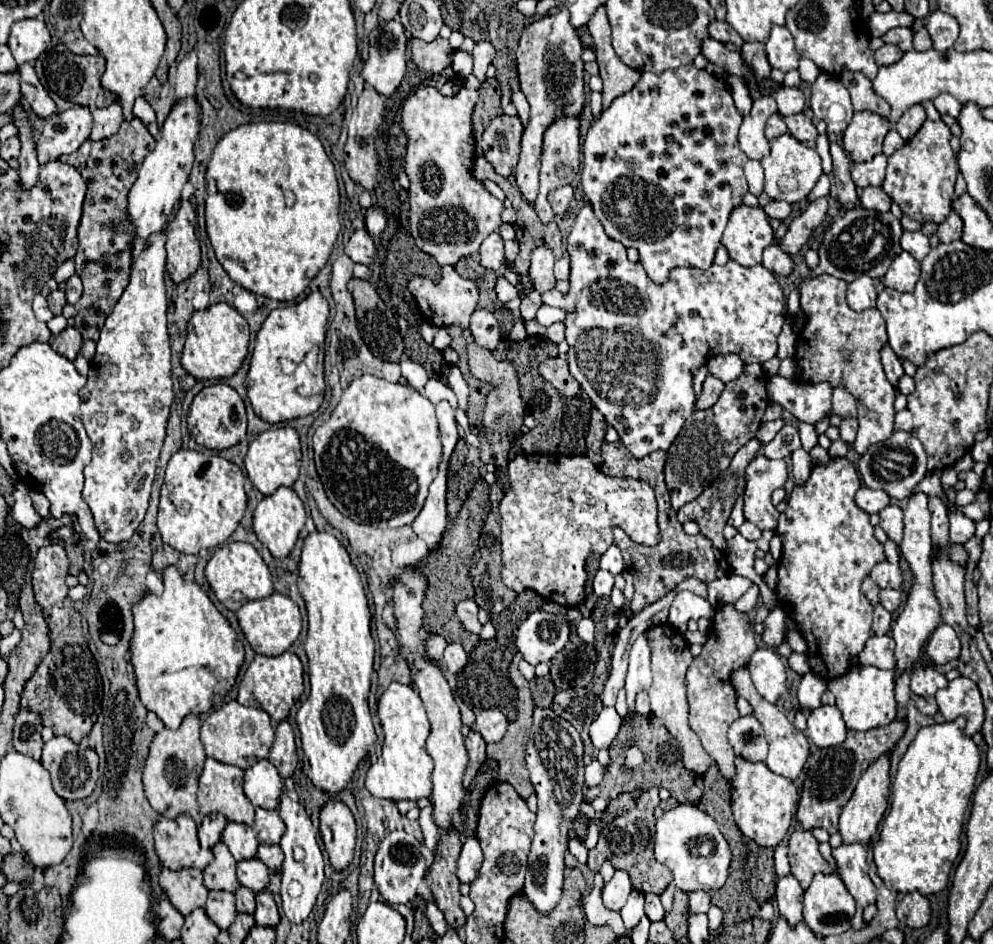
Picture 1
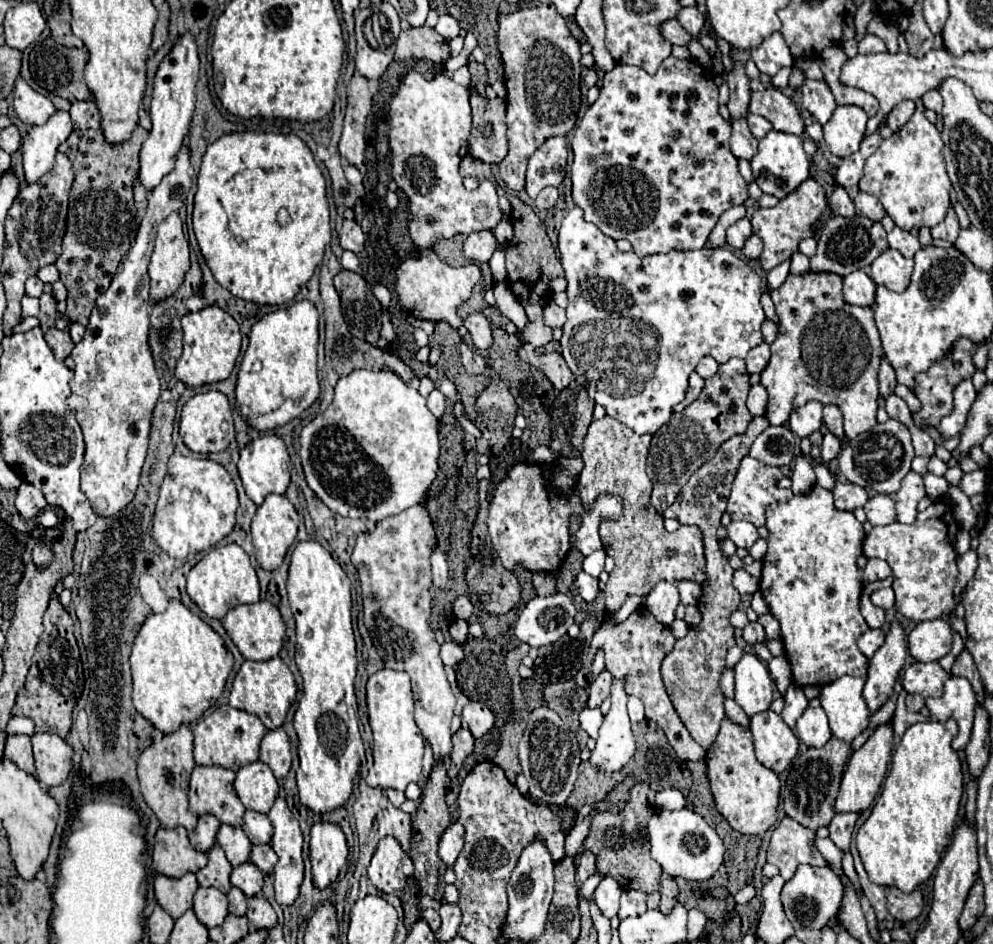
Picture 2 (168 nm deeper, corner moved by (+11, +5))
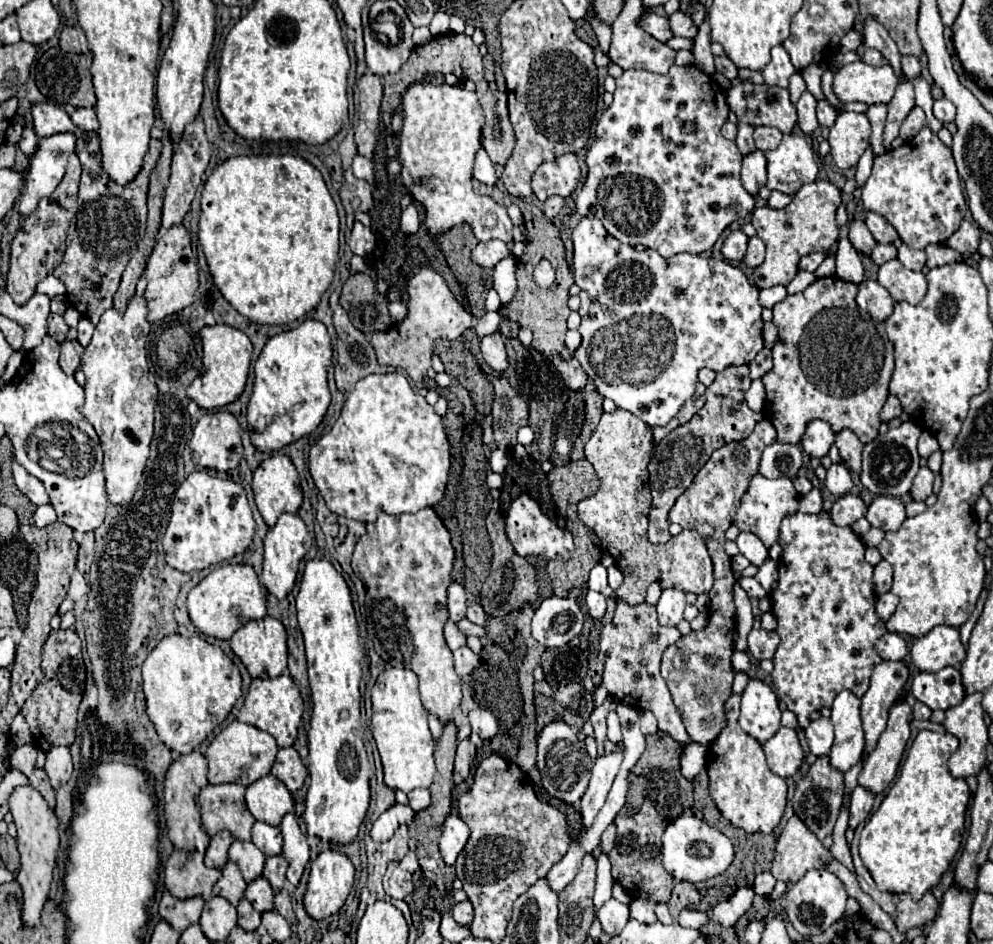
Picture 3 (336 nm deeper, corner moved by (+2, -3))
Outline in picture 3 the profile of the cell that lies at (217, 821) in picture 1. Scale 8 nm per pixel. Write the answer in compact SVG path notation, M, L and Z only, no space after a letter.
M218 832L216 836L212 836L210 846L206 850L206 858L204 864L208 868L224 868L224 864L228 862L228 848L232 844L232 834L230 832Z

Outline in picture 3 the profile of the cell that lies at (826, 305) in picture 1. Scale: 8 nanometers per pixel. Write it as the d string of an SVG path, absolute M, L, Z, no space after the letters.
M838 276L818 278L804 292L786 296L780 304L774 306L774 326L778 328L778 338L772 348L774 366L762 376L766 388L764 418L772 422L782 444L798 444L810 420L824 420L832 426L834 432L844 428L852 430L862 444L868 444L878 436L880 410L888 398L888 384L894 372L892 344L886 336L884 324L870 318L868 312L862 312L856 304L858 286Z

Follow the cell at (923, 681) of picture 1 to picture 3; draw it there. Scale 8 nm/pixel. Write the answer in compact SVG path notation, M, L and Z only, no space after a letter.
M946 666L936 674L920 672L912 682L912 694L932 710L948 710L958 706L964 698L960 672L952 666Z

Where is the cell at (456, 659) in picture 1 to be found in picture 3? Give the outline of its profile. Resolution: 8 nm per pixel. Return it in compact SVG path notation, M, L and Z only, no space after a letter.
M468 646L458 648L458 650L454 652L454 668L456 668L456 672L458 672L460 676L470 674L470 672L478 666L478 662L480 662L480 658L478 658Z

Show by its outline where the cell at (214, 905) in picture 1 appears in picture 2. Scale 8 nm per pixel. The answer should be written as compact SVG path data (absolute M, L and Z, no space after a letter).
M199 888L193 910L207 928L219 926L227 916L227 896L217 888Z

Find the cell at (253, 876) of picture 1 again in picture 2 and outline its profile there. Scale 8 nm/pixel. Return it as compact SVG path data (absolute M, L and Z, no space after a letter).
M253 862L233 866L231 884L241 888L245 896L255 896L263 888L263 872Z

